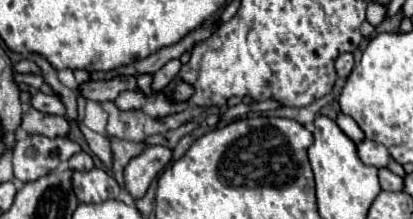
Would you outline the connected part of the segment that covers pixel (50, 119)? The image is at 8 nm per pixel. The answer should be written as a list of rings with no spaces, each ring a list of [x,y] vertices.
[[[32,108],[22,118],[22,130],[26,130],[28,134],[42,134],[48,138],[58,138],[58,136],[68,136],[70,122],[64,116],[42,114]]]

